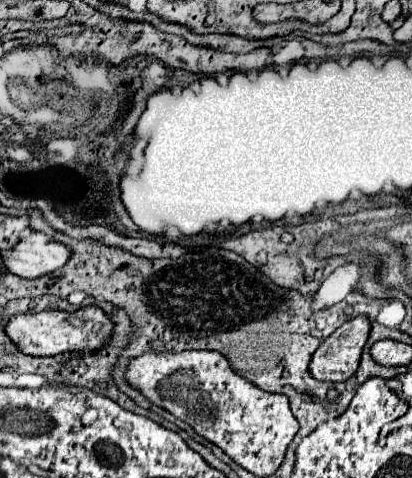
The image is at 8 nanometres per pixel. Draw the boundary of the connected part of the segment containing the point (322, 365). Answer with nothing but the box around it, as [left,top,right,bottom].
[309,316,371,382]

